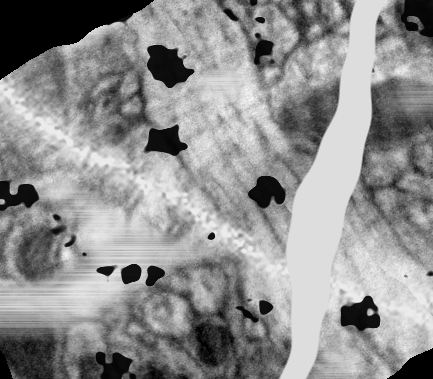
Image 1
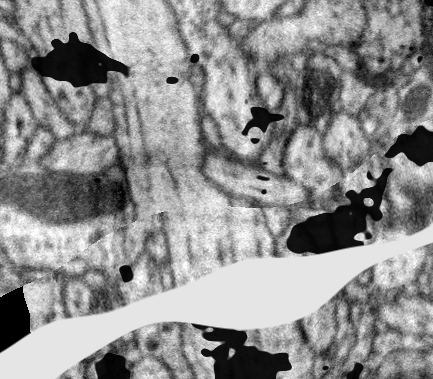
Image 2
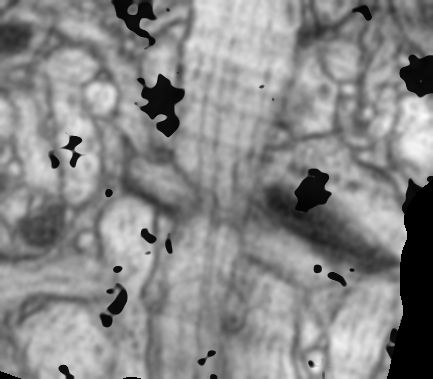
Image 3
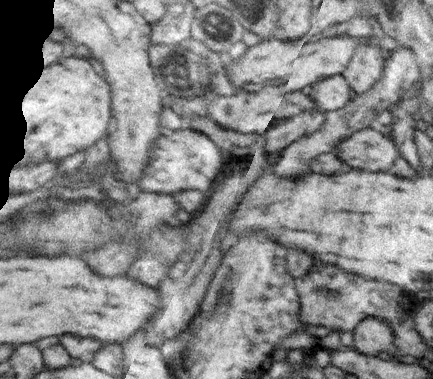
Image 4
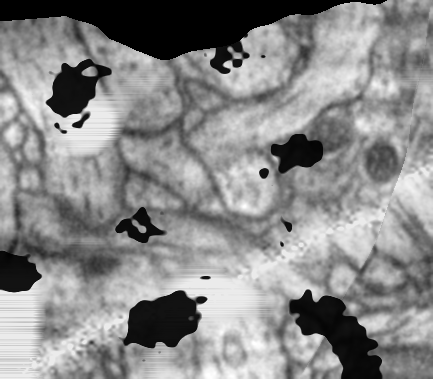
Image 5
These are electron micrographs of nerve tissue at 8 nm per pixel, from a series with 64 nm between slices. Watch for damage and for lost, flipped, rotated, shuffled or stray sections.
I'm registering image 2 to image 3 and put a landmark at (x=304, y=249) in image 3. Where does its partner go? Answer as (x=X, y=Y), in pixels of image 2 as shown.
(x=71, y=171)

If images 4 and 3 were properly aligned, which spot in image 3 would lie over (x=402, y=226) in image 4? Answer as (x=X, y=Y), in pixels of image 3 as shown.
(x=238, y=30)

